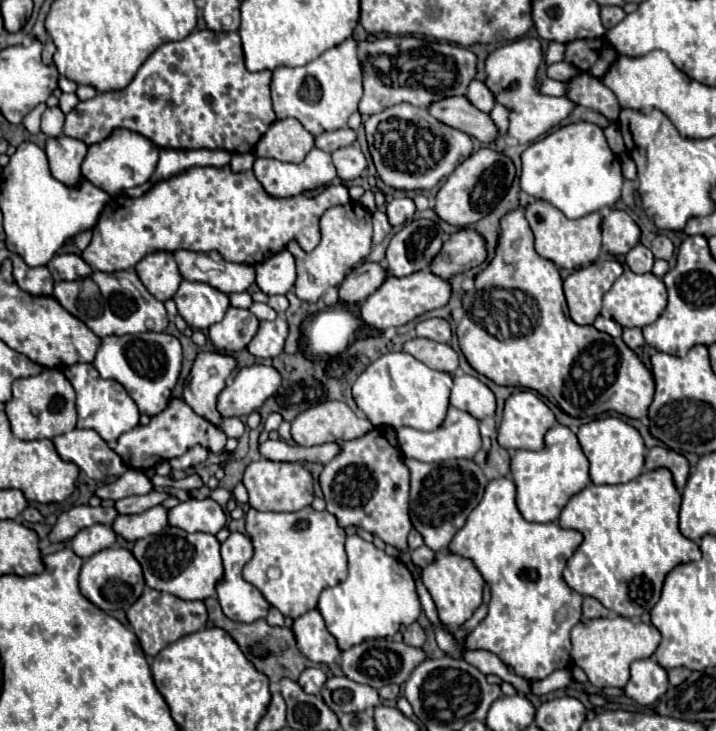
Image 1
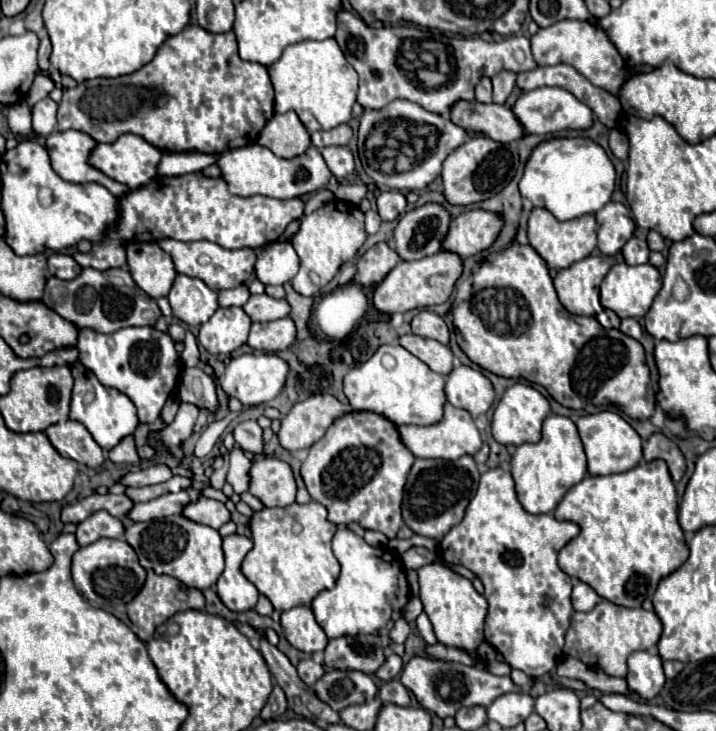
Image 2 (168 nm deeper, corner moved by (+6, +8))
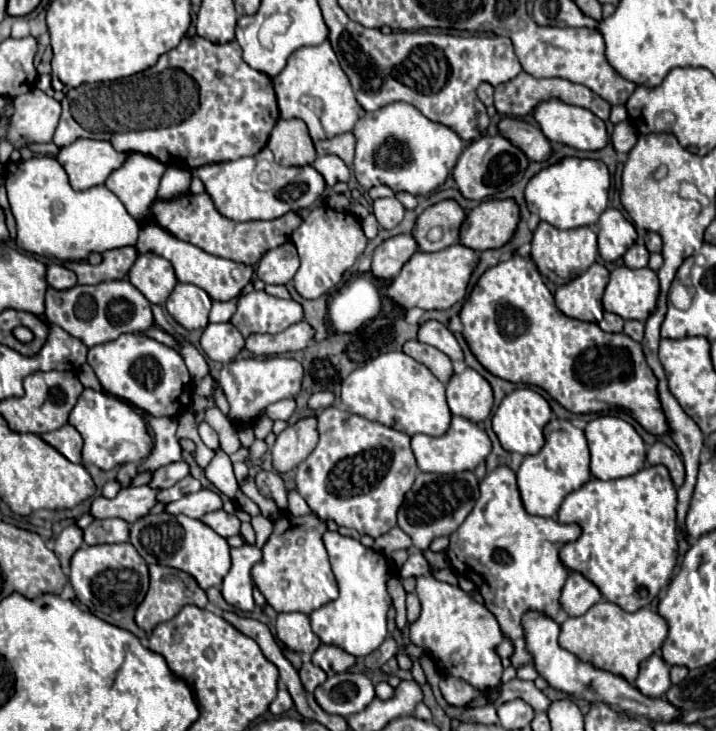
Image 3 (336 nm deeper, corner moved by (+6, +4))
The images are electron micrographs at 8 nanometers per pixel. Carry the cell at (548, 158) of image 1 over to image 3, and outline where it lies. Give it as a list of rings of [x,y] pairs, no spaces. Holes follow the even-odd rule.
[[[563,157],[559,163],[553,163],[545,169],[541,169],[537,175],[533,175],[525,187],[525,201],[531,213],[537,213],[541,221],[551,223],[557,229],[575,229],[583,225],[595,225],[601,217],[601,213],[609,205],[609,185],[611,175],[603,161],[595,159],[579,159],[579,157]]]

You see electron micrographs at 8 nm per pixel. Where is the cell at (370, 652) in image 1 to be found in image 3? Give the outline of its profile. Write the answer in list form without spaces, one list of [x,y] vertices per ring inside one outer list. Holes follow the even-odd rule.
[[[321,645],[315,653],[313,653],[313,663],[317,667],[321,667],[325,673],[335,671],[335,673],[343,673],[347,669],[351,669],[357,663],[357,657],[349,655],[347,651],[343,651],[337,645]]]

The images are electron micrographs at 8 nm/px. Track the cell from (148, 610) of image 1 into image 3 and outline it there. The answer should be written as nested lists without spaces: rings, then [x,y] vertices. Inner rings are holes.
[[[151,565],[149,567],[149,575],[151,575],[151,583],[149,583],[149,591],[143,599],[143,603],[137,607],[135,611],[135,623],[145,631],[151,633],[159,623],[173,619],[185,605],[197,605],[197,607],[205,607],[207,605],[207,595],[205,591],[193,581],[193,577],[189,577],[183,571],[171,569],[171,567],[161,567],[161,565]]]

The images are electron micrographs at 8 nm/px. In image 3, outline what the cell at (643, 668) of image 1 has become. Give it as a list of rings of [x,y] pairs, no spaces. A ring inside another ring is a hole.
[[[659,655],[645,659],[639,665],[639,677],[635,681],[635,687],[647,697],[661,697],[671,687],[669,665],[665,665]]]

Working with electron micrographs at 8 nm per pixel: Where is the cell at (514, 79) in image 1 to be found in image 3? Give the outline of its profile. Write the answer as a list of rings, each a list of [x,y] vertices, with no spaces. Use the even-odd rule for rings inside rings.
[[[547,99],[547,101],[541,101],[533,109],[533,117],[535,117],[539,129],[543,131],[543,135],[551,143],[565,143],[565,145],[581,149],[581,151],[595,151],[595,149],[603,149],[607,145],[605,123],[583,107],[563,103],[561,99]]]

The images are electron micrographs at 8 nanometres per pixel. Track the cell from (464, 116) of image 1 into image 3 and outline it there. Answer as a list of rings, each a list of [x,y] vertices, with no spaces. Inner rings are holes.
[[[503,117],[497,125],[499,133],[519,147],[531,161],[543,161],[551,153],[551,143],[543,137],[537,125],[525,123],[517,117]]]

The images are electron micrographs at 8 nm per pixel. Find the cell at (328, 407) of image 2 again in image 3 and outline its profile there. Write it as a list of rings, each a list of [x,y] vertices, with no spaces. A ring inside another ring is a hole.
[[[303,417],[295,425],[289,425],[277,435],[277,441],[271,449],[273,467],[279,473],[287,473],[297,467],[317,445],[317,417]]]

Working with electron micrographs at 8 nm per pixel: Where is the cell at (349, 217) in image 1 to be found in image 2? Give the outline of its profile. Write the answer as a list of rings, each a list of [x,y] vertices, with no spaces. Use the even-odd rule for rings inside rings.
[[[335,199],[323,205],[321,209],[313,211],[311,215],[307,215],[299,225],[299,231],[291,237],[291,245],[295,247],[301,259],[301,269],[291,281],[293,289],[305,297],[319,295],[321,287],[335,277],[339,267],[355,257],[355,253],[365,243],[365,239],[367,233],[363,225],[363,213],[355,205]]]

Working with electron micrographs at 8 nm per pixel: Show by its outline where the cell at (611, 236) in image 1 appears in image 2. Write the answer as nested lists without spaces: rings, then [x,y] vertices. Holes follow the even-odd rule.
[[[609,201],[595,213],[599,225],[599,251],[603,255],[615,255],[635,231],[635,223],[625,205]]]

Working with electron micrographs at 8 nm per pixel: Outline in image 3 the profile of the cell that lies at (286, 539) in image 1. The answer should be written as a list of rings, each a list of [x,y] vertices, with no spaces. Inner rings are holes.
[[[279,513],[277,519],[273,519],[273,533],[269,535],[269,539],[263,545],[263,559],[253,565],[251,577],[255,587],[265,595],[267,603],[277,611],[277,613],[289,613],[289,611],[301,611],[301,613],[311,613],[315,609],[319,609],[321,605],[333,601],[339,591],[337,591],[337,579],[331,571],[329,565],[329,557],[323,545],[323,533],[327,531],[325,521],[321,521],[315,513],[303,515],[303,517],[293,517],[291,513]]]

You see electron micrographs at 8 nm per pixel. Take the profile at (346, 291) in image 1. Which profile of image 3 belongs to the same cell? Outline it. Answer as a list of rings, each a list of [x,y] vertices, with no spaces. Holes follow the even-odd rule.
[[[397,235],[397,237],[383,241],[373,251],[371,275],[375,279],[395,277],[415,251],[417,251],[417,243],[413,241],[413,235]]]

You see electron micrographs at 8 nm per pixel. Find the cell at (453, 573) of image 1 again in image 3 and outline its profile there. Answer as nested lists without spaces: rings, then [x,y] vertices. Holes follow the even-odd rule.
[[[433,575],[417,577],[417,597],[421,601],[421,617],[409,625],[409,639],[437,659],[435,663],[441,673],[461,677],[477,689],[495,687],[503,673],[501,659],[495,653],[503,633],[495,615],[463,589],[443,583]]]

